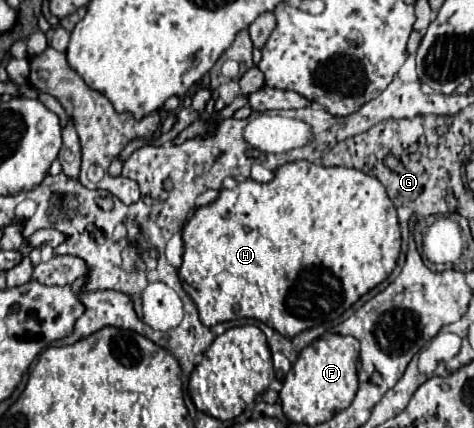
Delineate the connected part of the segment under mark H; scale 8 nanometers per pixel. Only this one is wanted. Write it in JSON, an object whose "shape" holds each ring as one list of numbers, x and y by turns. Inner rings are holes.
{"shape":[[299,160,299,162,287,162,279,166,275,172,275,180,269,184,259,184,247,178,239,182,237,188,233,190,223,188,219,198,213,204,197,208,195,214,187,220,187,224,183,226,183,242,185,242,185,254,183,254,183,264,179,268,179,278,187,284,189,296,195,302,199,310,199,318,205,326,215,326,219,322,237,320,237,318,255,318,267,324,269,328,277,330,281,336,293,338,307,328,321,326,325,320,327,322,337,320,363,294,367,294,371,288,381,284,393,272,397,264,397,256,401,250,401,232,399,232,399,222,397,222,397,210,393,202,389,200,385,186,377,178,367,176,355,168,325,168,307,160]]}

